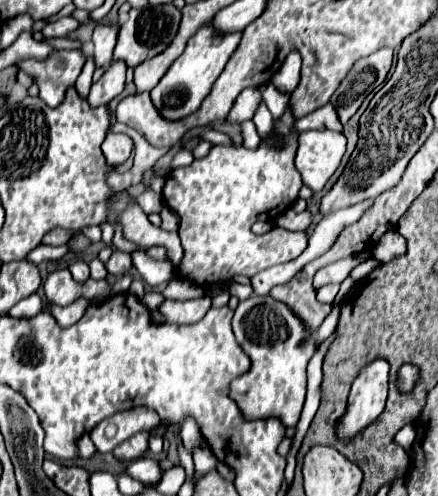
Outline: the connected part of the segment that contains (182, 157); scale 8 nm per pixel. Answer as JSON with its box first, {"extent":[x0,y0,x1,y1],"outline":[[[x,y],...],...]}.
{"extent":[169,149,194,169],"outline":[[[183,149],[174,155],[169,168],[175,169],[176,167],[188,166],[193,162],[193,160],[194,156],[191,150]]]}

